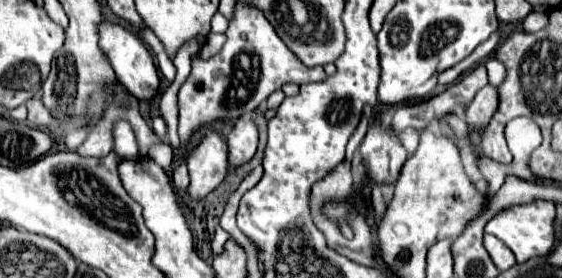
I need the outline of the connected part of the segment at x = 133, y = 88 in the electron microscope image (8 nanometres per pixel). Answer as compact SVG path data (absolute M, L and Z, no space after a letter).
M107 22L107 24L99 26L99 46L107 54L111 66L113 66L117 78L119 78L119 82L127 88L127 92L131 96L135 96L137 100L151 100L157 94L159 76L157 76L157 68L153 64L153 56L149 54L149 50L145 48L143 40L137 34L125 30L119 24Z

